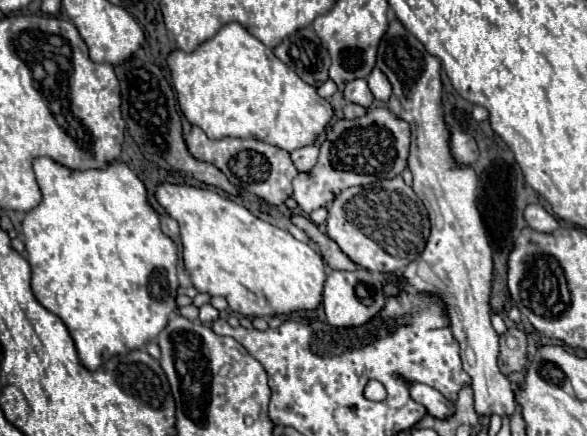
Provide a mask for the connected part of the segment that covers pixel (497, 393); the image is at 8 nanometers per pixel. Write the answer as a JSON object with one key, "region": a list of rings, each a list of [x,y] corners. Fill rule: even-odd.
{"region":[[[390,20],[378,46],[376,66],[392,84],[388,108],[412,128],[408,168],[414,174],[414,192],[424,202],[430,216],[430,238],[414,264],[402,272],[406,284],[426,294],[438,296],[446,304],[446,316],[454,340],[460,344],[464,372],[472,378],[474,408],[478,416],[498,414],[500,418],[516,412],[516,400],[510,380],[498,370],[498,334],[490,324],[490,300],[493,280],[493,250],[484,220],[476,208],[476,174],[472,168],[460,168],[448,148],[448,128],[442,118],[442,82],[440,60],[426,54],[422,44],[406,32],[400,20]]]}

